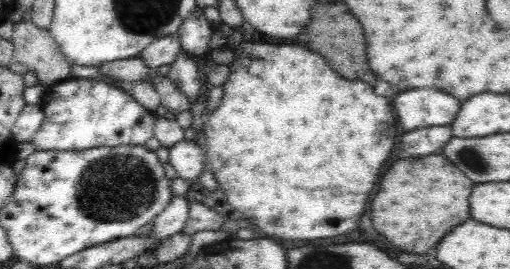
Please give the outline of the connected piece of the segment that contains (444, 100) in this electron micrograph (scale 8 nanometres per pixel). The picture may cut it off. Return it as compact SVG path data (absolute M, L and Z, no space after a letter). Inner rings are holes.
M412 89L394 99L394 109L404 131L450 125L458 107L460 103L454 97L436 89Z

